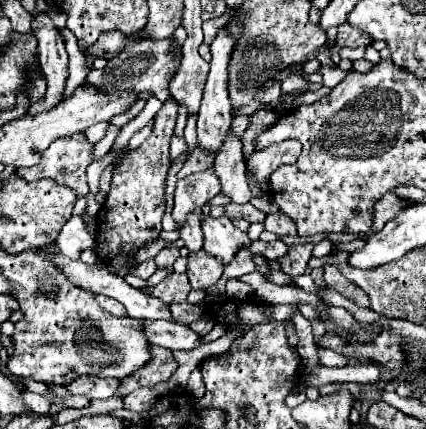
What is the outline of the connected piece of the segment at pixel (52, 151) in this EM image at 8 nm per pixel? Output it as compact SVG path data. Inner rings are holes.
M72 134L52 142L40 164L32 168L16 170L24 180L34 182L42 178L52 178L62 186L78 192L78 196L88 194L86 168L92 162L92 144L82 134Z

